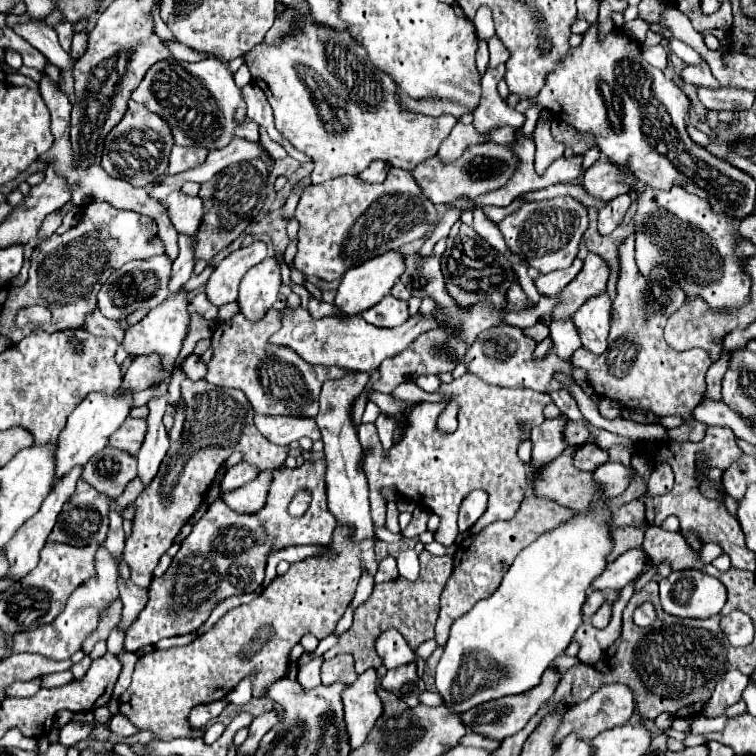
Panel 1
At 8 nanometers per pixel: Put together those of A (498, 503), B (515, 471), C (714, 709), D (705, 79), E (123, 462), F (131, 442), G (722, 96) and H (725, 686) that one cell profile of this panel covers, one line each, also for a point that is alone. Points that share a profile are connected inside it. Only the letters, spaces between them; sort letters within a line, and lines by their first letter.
A B
C H
D
E
F
G

